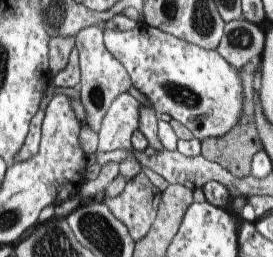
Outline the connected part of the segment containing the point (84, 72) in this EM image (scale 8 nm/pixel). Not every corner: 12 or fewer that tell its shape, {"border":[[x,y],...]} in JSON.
{"border":[[102,25],[75,35],[80,100],[94,132],[132,86]]}

